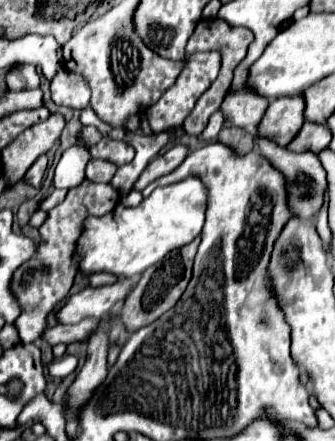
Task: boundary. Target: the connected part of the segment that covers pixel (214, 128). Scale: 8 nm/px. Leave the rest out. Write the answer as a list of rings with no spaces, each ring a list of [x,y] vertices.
[[[215,111],[215,115],[211,115],[211,119],[209,119],[207,127],[203,129],[203,133],[199,135],[199,139],[201,139],[201,141],[211,141],[211,139],[217,139],[217,135],[219,135],[221,127],[223,127],[223,115],[221,115],[219,111]]]

